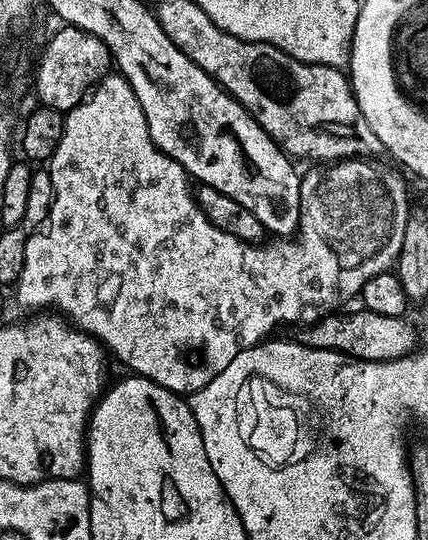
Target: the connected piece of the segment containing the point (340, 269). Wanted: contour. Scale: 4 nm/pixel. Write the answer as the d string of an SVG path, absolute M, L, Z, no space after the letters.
M110 73L106 75L101 82L97 84L96 92L94 96L91 94L89 97L82 99L81 103L72 108L70 111L65 112L65 123L63 125L63 137L59 143L59 147L48 162L48 170L52 177L52 185L54 186L54 200L52 201L52 209L50 210L50 217L48 222L41 229L34 232L34 234L28 237L28 245L26 246L26 252L24 253L24 269L20 273L18 282L16 284L16 290L18 290L18 299L26 307L42 307L38 309L46 309L49 303L55 303L59 307L57 310L61 312L63 316L69 317L72 320L73 326L83 330L87 335L93 335L99 343L103 344L105 350L109 352L111 356L114 355L123 363L126 367L131 367L135 376L151 379L153 383L159 383L164 389L169 391L175 391L176 394L183 397L189 396L191 393L204 389L204 385L208 385L208 381L212 381L218 376L221 371L228 369L228 365L232 361L232 357L236 357L246 347L257 347L259 343L263 342L267 338L266 335L273 327L278 327L281 323L294 323L302 314L305 313L306 307L326 307L322 309L338 309L341 303L346 303L350 298L357 296L361 292L362 287L372 277L376 277L376 273L381 271L391 270L398 262L398 254L400 253L400 244L404 242L404 225L408 225L408 217L412 210L412 202L410 203L410 195L406 192L406 179L407 176L403 174L397 166L386 163L373 163L373 158L370 157L351 157L348 159L339 159L337 161L327 162L325 165L314 165L310 172L301 176L302 184L300 185L300 221L298 222L298 229L293 237L274 237L271 238L271 243L267 241L259 242L255 245L253 242L246 242L242 239L238 239L235 235L229 235L220 230L216 225L210 223L210 219L198 206L195 196L192 194L192 187L190 191L191 180L188 178L186 170L182 168L172 157L168 157L162 150L160 150L155 143L150 139L148 133L148 121L144 117L144 109L140 105L140 101L136 97L136 93L132 93L132 89L128 85L128 81L122 78L121 74Z

